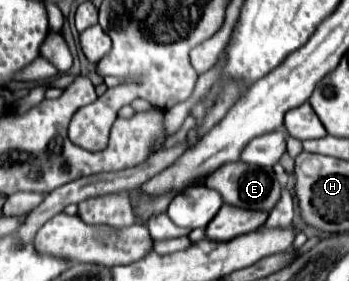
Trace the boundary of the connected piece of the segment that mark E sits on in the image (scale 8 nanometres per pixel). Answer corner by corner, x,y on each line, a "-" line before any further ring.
231,162
231,164
223,164
221,168
217,168
207,180
205,186
211,190
217,190
223,198
225,204
229,206
237,206
243,210
257,210
257,212
271,212
273,206
279,202
281,198
281,184
275,178
273,168
259,168
259,166
251,166
251,164
243,164
243,162

